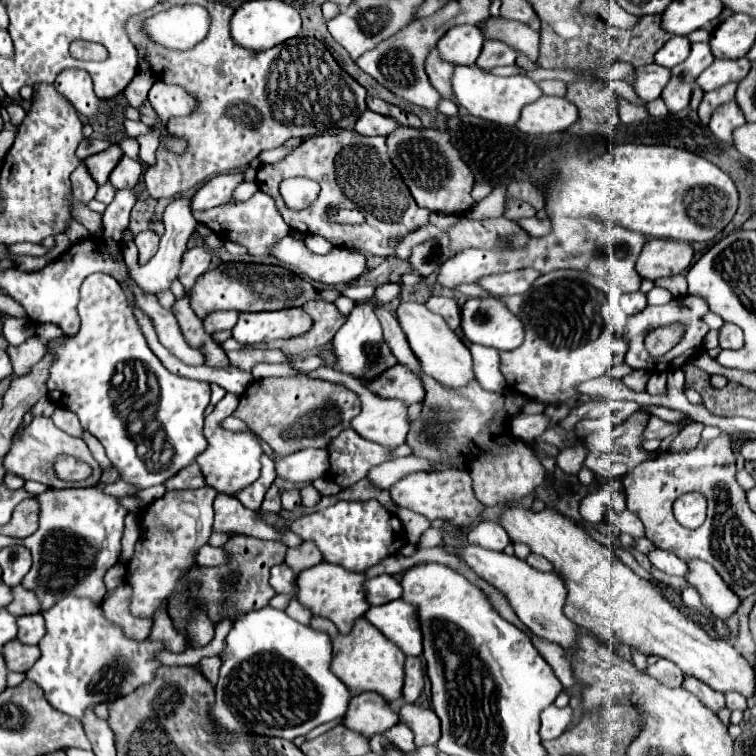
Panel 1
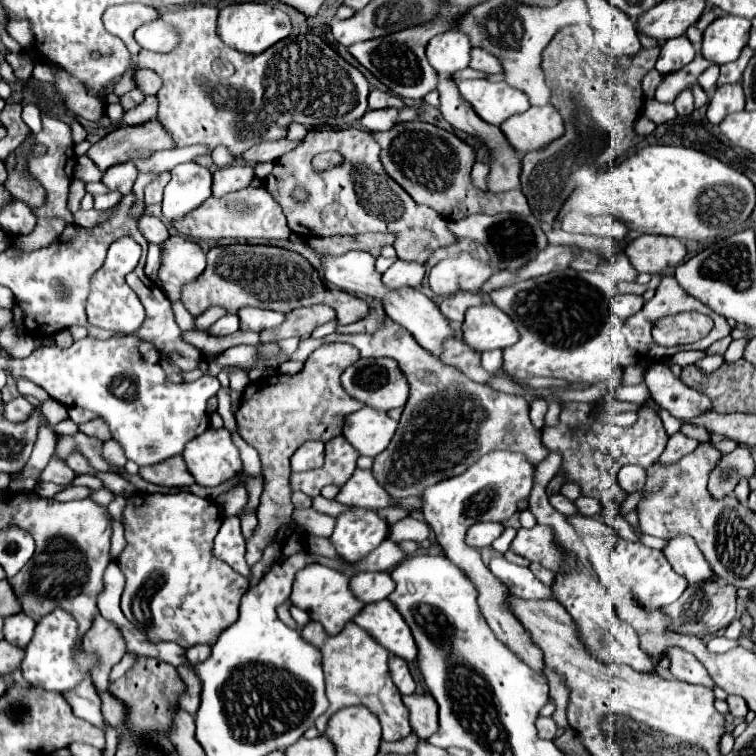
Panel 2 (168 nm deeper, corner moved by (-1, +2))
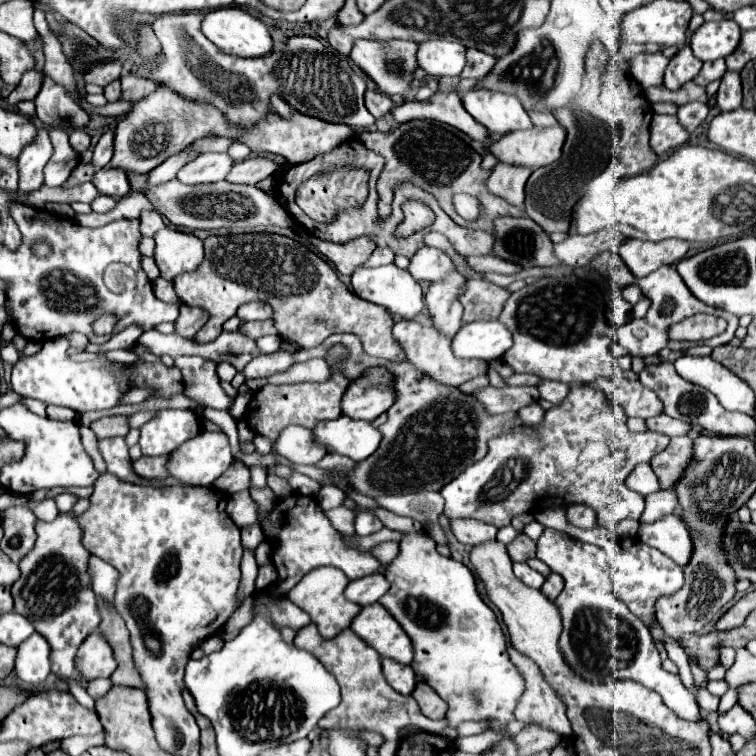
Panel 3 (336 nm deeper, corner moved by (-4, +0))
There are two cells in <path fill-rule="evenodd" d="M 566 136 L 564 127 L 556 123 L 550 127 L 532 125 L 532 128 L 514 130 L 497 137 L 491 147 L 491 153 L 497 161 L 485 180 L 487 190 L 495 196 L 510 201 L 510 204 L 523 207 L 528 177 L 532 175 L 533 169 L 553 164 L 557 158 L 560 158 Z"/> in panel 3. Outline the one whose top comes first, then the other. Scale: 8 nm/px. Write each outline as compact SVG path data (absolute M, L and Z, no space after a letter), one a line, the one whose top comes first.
M560 123L550 127L532 125L532 128L514 130L497 137L491 153L497 161L506 164L541 168L560 158L566 136Z
M496 161L488 172L485 184L491 194L495 194L510 204L523 207L525 204L525 186L533 169L523 165L506 164Z

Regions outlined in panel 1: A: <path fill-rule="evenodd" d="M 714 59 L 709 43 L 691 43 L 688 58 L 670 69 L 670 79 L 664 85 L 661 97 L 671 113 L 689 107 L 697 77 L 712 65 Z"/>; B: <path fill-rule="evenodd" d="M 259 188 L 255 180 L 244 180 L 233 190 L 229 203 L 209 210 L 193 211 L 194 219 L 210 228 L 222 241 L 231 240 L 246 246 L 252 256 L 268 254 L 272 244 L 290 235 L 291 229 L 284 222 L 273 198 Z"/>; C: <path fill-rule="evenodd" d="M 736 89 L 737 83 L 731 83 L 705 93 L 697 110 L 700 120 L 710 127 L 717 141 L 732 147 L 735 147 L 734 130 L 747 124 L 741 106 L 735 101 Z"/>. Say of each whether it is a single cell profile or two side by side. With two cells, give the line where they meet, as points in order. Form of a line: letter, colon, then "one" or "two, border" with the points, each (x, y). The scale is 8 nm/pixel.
A: one
B: two, border (259, 190), (243, 201), (229, 203)
C: two, border (734, 100), (722, 103), (711, 114), (707, 124)

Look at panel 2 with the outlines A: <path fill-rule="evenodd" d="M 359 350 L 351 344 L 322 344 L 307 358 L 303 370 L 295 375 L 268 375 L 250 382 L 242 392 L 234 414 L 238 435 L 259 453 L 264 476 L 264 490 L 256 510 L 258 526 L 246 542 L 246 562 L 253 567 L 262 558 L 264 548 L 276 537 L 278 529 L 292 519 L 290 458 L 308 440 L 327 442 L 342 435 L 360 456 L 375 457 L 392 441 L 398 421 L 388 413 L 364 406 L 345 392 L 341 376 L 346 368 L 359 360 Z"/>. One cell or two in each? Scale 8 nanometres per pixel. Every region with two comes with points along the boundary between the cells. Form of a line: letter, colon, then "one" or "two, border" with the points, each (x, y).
A: two, border (364, 406), (349, 413), (343, 419), (342, 434)

